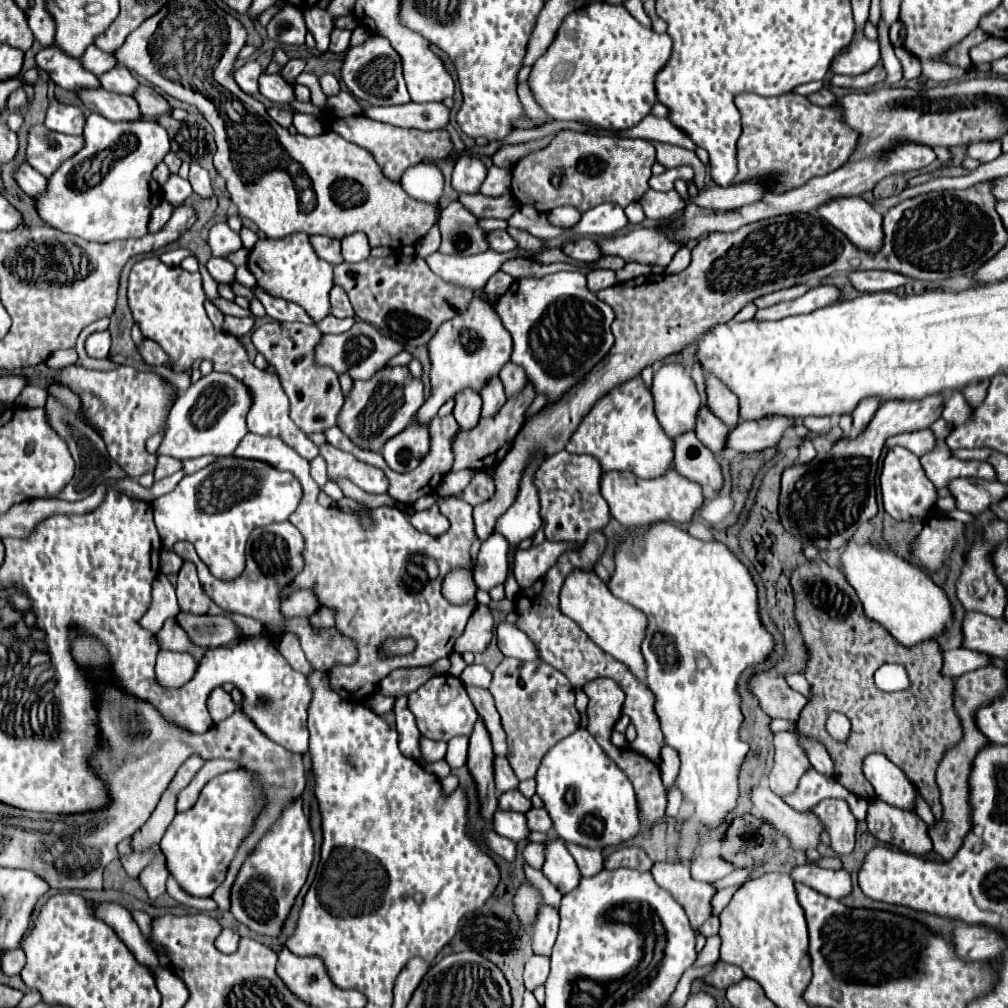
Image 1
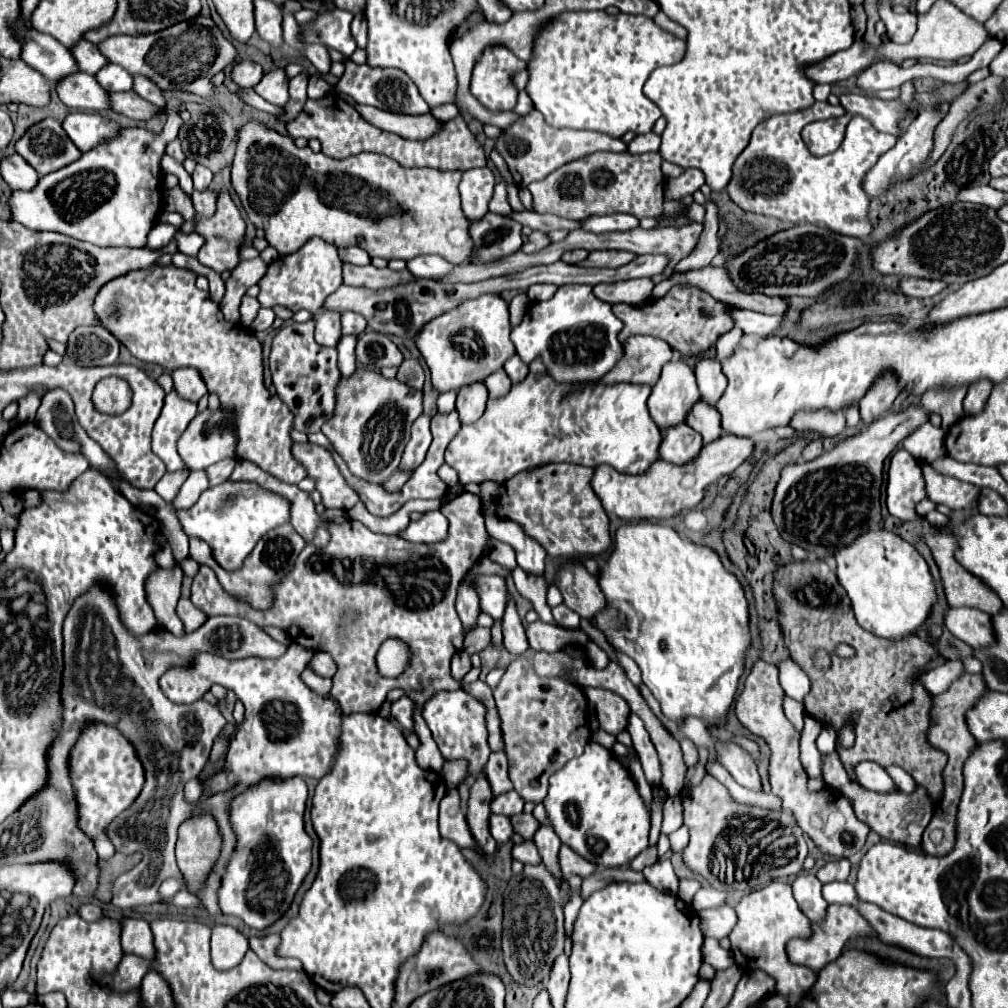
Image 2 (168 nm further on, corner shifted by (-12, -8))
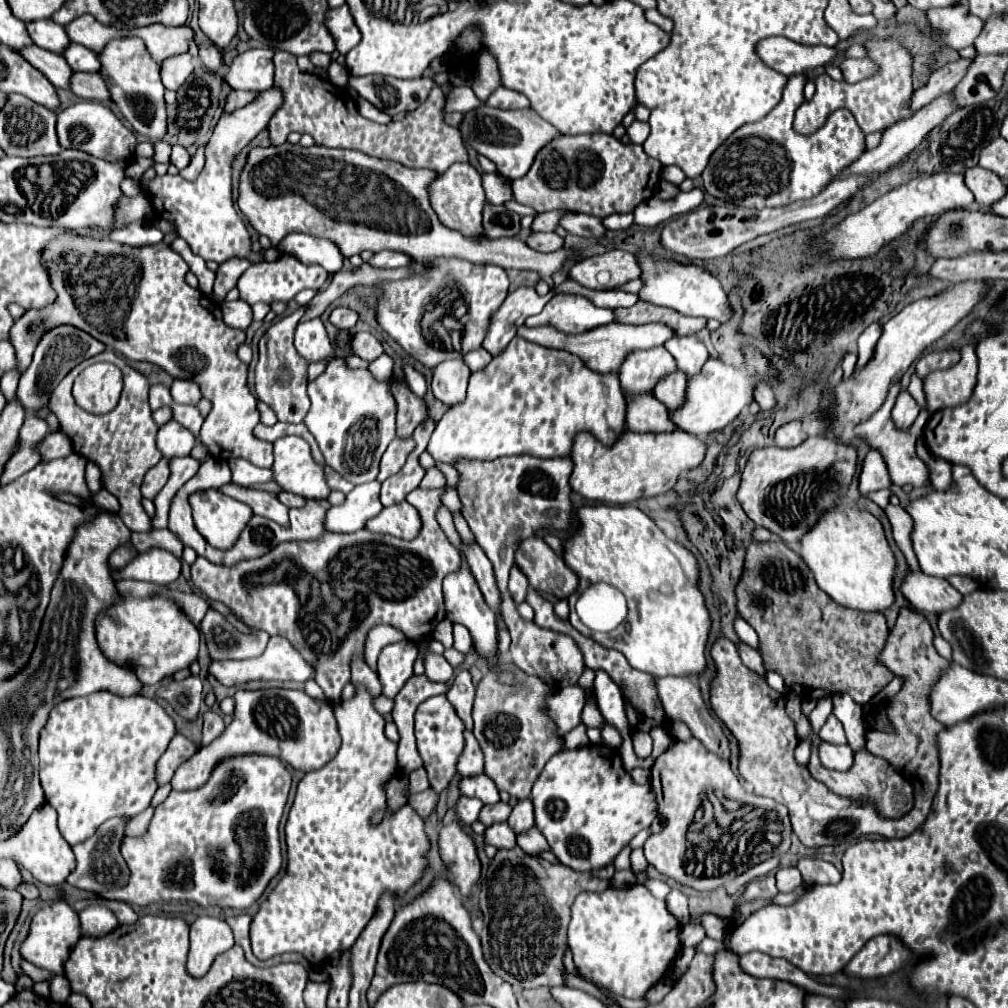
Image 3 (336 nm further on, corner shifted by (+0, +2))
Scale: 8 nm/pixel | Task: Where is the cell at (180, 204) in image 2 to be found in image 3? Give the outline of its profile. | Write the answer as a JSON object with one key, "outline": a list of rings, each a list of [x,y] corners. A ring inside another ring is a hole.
{"outline":[[[269,88],[267,92],[261,92],[259,100],[255,100],[255,102],[247,104],[245,108],[239,108],[231,114],[221,116],[221,120],[217,122],[213,136],[207,144],[207,150],[205,150],[205,156],[207,156],[205,168],[195,182],[187,182],[179,174],[177,176],[165,174],[165,176],[155,176],[153,180],[143,184],[149,194],[155,216],[173,222],[177,228],[177,234],[191,246],[191,250],[197,256],[201,256],[205,260],[213,260],[217,264],[223,264],[233,256],[245,258],[251,264],[265,260],[263,252],[251,250],[249,232],[247,232],[243,220],[237,216],[237,210],[233,208],[231,174],[233,174],[233,162],[235,162],[237,154],[263,128],[267,128],[269,118],[273,116],[275,108],[279,108],[281,102],[283,102],[281,92],[277,88]]]}

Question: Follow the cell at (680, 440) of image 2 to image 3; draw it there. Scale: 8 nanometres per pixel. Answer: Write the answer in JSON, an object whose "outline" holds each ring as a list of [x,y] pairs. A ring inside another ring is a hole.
{"outline":[[[625,392],[627,396],[627,428],[633,432],[673,432],[675,424],[669,420],[667,406],[655,400],[653,394],[631,394]]]}

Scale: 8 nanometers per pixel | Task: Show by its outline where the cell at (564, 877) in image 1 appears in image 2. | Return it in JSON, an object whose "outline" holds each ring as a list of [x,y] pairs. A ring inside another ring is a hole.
{"outline":[[[543,824],[543,826],[537,830],[533,842],[537,844],[539,854],[541,854],[541,858],[543,858],[543,864],[547,866],[547,870],[549,870],[555,878],[563,880],[563,872],[559,872],[559,850],[561,850],[561,842],[559,842],[559,836],[555,834],[555,830],[553,830],[549,824]]]}

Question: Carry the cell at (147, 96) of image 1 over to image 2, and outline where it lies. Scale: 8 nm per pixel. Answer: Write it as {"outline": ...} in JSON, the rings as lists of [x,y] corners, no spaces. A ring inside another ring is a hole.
{"outline":[[[109,92],[111,96],[111,108],[119,114],[125,114],[133,120],[151,120],[153,116],[161,114],[159,106],[139,98],[139,94],[131,92]]]}

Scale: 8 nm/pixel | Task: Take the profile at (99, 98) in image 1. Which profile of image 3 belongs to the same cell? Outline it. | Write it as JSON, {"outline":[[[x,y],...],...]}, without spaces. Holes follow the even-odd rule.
{"outline":[[[31,44],[31,48],[23,48],[23,52],[19,52],[19,54],[25,60],[29,60],[29,64],[35,66],[39,72],[43,72],[45,78],[55,88],[69,88],[69,78],[71,78],[73,70],[69,68],[69,64],[63,60],[61,54],[47,52],[45,48],[39,48],[35,44]]]}

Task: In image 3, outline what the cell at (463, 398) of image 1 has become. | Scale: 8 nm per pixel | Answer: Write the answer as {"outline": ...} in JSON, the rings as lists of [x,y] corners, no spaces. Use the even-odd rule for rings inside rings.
{"outline":[[[463,358],[445,360],[437,368],[433,368],[431,390],[433,390],[435,398],[447,406],[459,404],[465,396],[469,374],[471,374],[471,370],[463,362]]]}

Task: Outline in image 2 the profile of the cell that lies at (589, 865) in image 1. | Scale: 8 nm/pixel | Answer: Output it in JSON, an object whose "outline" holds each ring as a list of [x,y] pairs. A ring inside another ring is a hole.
{"outline":[[[565,844],[561,848],[561,852],[559,852],[559,858],[561,858],[561,870],[563,870],[565,876],[577,874],[581,878],[587,878],[587,876],[591,876],[597,870],[597,866],[593,862],[587,862],[585,858],[575,854],[575,850],[571,850]]]}

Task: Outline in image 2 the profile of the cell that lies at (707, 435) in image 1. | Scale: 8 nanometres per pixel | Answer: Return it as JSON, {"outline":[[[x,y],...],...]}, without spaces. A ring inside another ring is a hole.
{"outline":[[[697,402],[693,406],[693,410],[689,412],[685,422],[703,436],[705,444],[713,442],[715,438],[721,438],[721,434],[723,434],[721,414],[713,406],[709,406],[705,402]]]}

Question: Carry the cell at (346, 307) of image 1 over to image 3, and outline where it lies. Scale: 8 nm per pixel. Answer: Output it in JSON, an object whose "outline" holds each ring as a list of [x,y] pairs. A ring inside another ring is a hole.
{"outline":[[[339,306],[339,308],[333,308],[329,320],[331,320],[333,326],[349,330],[349,328],[353,328],[355,322],[357,322],[357,312],[353,312],[351,308],[343,308],[343,306]]]}

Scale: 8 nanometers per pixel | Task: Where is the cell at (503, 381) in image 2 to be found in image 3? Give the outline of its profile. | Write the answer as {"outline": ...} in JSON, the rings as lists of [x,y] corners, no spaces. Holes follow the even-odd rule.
{"outline":[[[475,348],[475,350],[467,352],[467,356],[463,356],[463,360],[465,360],[465,364],[475,372],[475,370],[485,368],[485,366],[489,364],[491,354],[489,354],[487,350],[483,350],[483,348]]]}

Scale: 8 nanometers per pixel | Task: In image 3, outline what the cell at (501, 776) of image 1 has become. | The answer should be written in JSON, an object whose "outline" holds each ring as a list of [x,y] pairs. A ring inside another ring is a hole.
{"outline":[[[463,732],[463,734],[465,734],[465,748],[459,754],[457,772],[461,772],[461,776],[483,774],[483,752],[481,752],[473,732]]]}

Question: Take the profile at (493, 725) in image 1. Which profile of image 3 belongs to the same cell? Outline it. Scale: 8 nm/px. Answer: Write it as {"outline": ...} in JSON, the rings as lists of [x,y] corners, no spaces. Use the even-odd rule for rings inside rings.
{"outline":[[[459,670],[455,674],[453,686],[445,694],[447,700],[451,702],[453,708],[457,708],[457,716],[463,720],[467,730],[473,730],[473,718],[471,718],[471,708],[473,708],[473,698],[475,698],[475,686],[471,684],[471,674],[467,670]]]}

